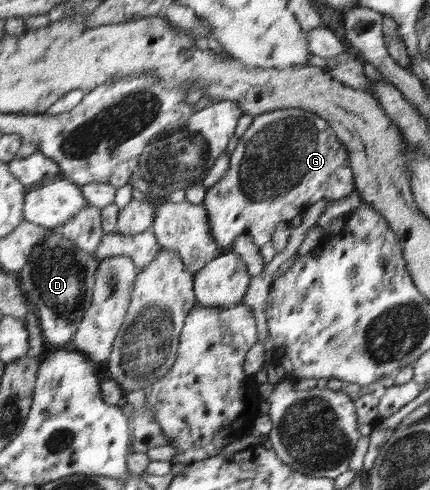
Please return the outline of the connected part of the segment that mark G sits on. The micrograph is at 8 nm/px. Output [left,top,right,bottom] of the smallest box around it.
[203,108,356,252]

